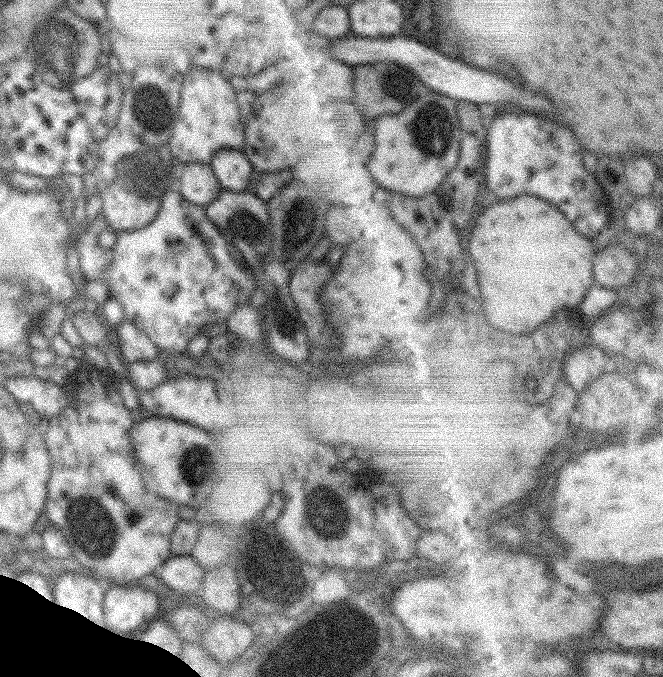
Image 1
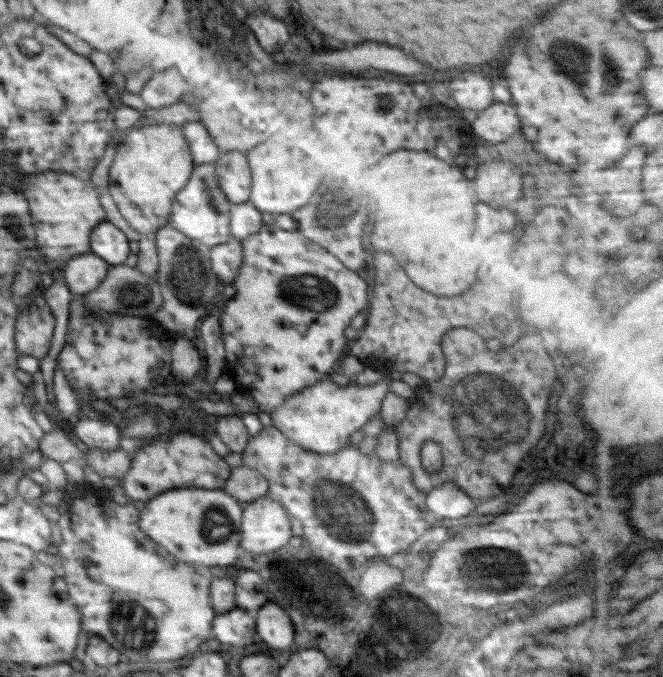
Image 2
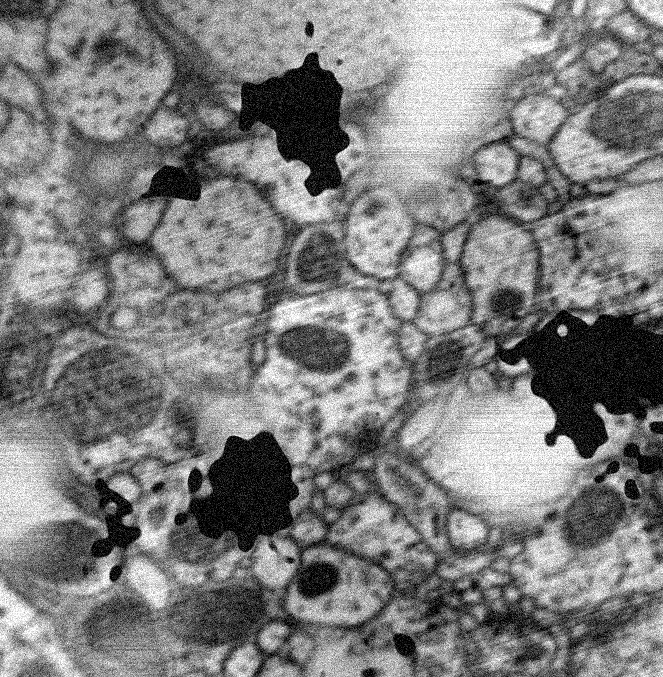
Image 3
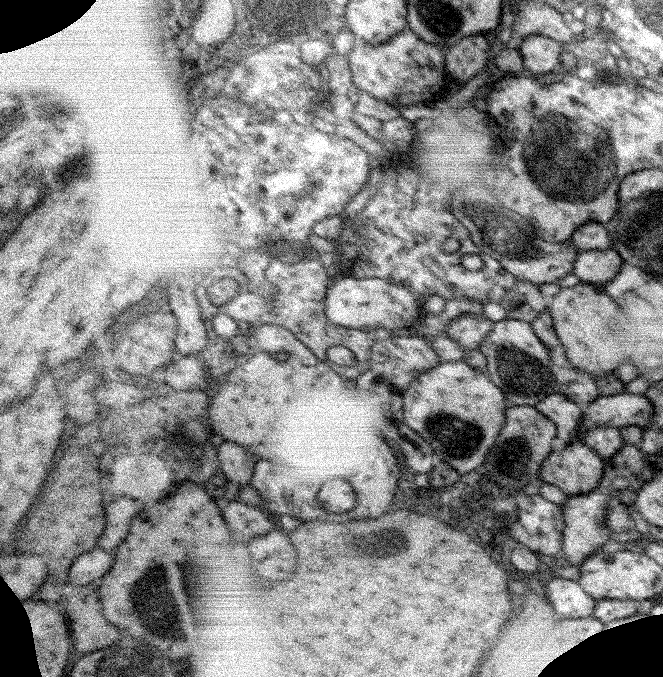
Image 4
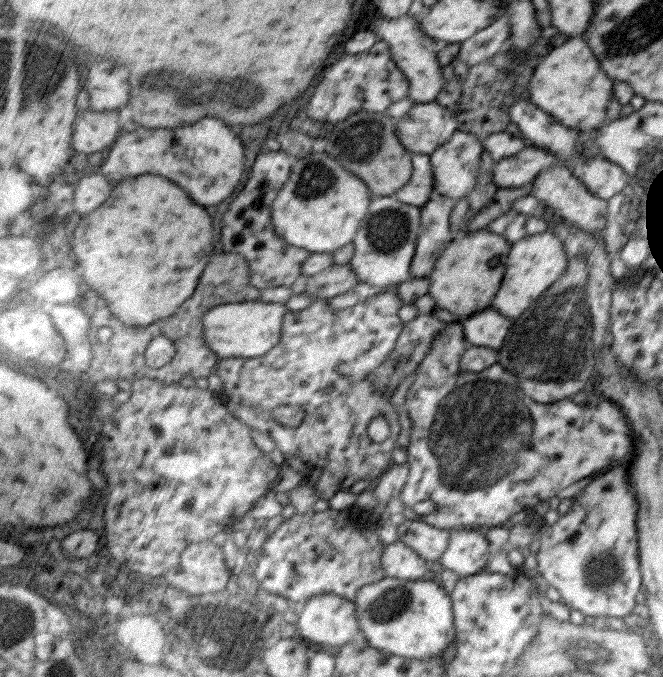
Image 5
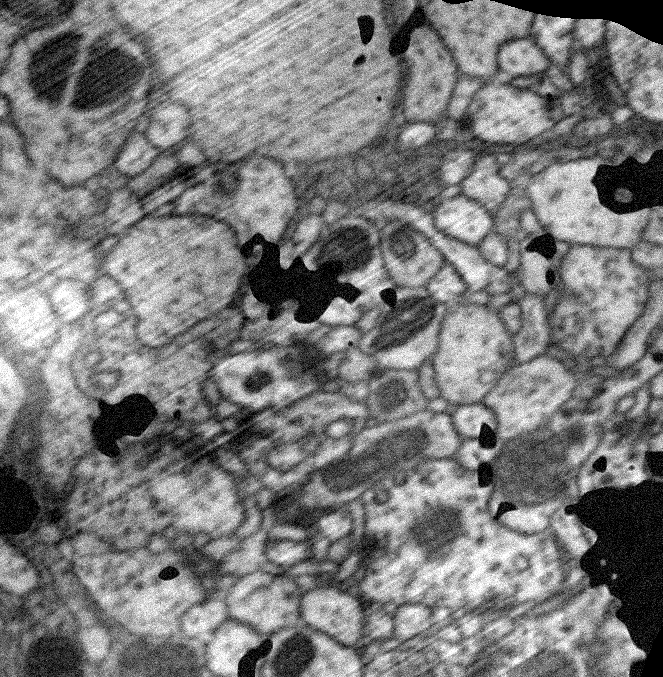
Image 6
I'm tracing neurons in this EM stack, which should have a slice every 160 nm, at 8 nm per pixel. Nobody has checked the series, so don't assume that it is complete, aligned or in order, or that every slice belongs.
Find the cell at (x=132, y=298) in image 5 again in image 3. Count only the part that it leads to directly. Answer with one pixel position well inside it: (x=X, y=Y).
(x=213, y=235)

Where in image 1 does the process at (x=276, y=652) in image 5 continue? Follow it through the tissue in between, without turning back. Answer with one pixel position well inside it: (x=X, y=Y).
(x=211, y=551)

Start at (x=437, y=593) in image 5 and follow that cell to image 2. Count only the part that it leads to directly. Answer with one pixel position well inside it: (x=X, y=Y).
(x=203, y=527)

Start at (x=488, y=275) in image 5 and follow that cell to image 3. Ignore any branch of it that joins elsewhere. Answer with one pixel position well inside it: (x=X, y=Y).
(x=499, y=259)

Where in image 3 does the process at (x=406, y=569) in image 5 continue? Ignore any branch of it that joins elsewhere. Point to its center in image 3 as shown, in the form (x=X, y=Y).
(x=376, y=530)

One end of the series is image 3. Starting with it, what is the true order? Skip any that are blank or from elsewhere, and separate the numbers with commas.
3, 2, 1, 6, 4, 5

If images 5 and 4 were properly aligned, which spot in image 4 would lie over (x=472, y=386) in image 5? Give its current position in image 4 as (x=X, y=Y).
(x=570, y=204)

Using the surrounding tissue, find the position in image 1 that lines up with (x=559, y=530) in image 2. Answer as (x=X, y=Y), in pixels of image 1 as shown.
(x=509, y=588)

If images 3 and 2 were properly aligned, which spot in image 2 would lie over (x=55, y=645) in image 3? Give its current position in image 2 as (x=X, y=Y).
(x=451, y=662)

